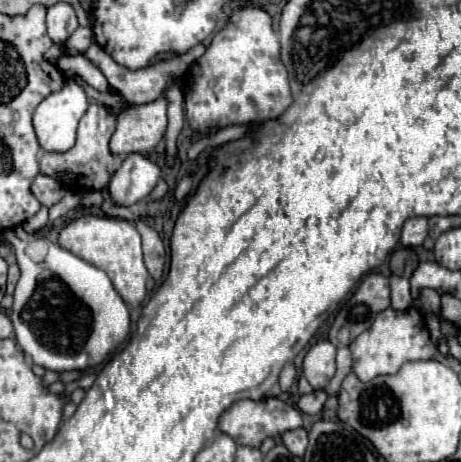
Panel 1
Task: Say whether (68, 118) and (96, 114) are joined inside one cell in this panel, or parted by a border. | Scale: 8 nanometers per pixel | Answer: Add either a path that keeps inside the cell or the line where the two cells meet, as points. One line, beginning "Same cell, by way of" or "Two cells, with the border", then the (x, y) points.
Two cells, with the border (42, 151), (65, 152), (71, 149), (76, 143), (76, 130), (79, 121), (87, 112), (91, 103)

